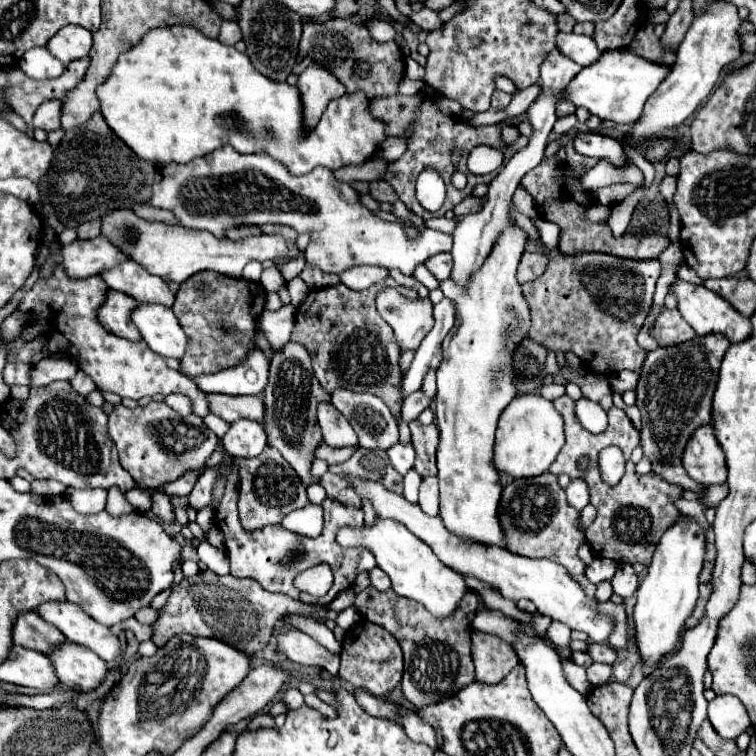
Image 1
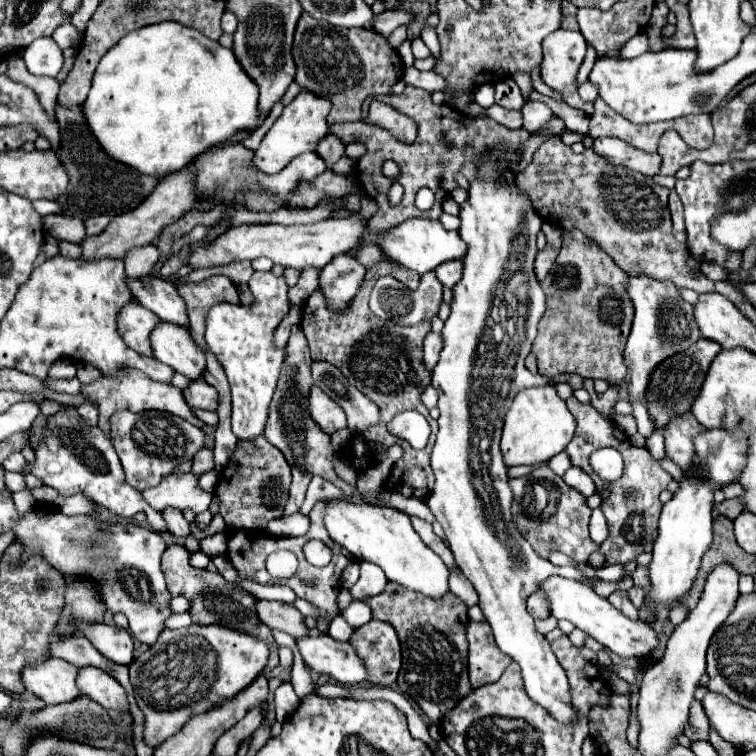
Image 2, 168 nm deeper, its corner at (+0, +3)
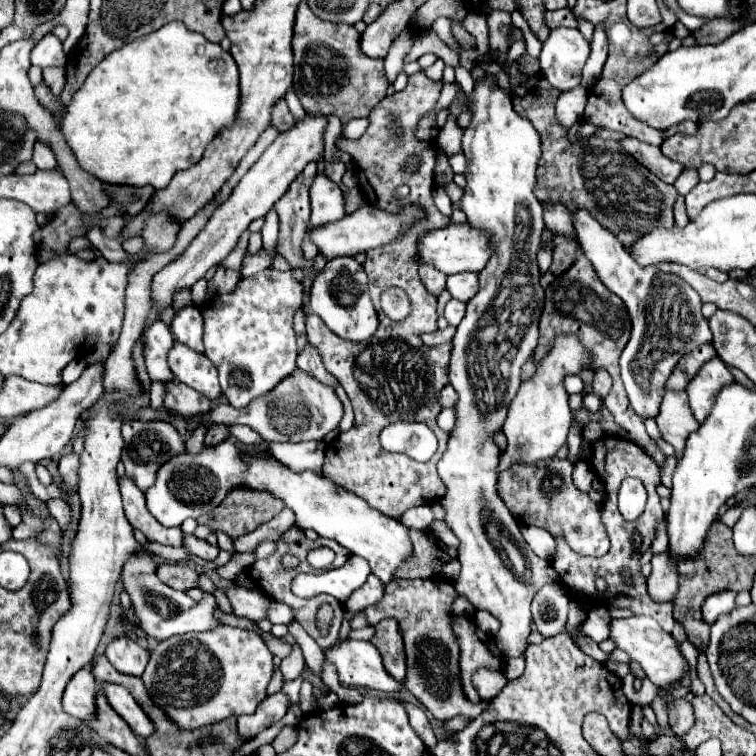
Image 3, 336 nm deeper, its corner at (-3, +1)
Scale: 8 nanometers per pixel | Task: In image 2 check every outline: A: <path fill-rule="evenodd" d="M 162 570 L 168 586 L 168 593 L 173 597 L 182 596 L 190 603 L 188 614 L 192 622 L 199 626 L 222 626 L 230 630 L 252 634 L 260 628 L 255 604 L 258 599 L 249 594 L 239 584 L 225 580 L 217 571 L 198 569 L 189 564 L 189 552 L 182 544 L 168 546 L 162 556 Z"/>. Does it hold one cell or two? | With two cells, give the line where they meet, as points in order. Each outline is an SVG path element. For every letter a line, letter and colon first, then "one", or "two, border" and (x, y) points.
A: one

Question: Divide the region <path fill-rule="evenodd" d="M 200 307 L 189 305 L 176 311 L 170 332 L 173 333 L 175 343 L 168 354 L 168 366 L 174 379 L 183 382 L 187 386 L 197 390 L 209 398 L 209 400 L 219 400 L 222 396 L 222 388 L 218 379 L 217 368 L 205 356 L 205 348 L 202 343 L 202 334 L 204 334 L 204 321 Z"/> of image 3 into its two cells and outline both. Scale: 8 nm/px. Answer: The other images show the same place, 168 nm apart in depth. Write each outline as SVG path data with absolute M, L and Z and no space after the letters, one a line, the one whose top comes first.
M189 305L176 311L170 325L170 332L173 333L176 342L181 342L200 354L205 353L202 343L202 334L204 334L204 321L202 319L201 308Z
M175 342L168 354L168 366L174 379L197 390L209 400L221 398L217 368L204 353L197 353L185 344Z

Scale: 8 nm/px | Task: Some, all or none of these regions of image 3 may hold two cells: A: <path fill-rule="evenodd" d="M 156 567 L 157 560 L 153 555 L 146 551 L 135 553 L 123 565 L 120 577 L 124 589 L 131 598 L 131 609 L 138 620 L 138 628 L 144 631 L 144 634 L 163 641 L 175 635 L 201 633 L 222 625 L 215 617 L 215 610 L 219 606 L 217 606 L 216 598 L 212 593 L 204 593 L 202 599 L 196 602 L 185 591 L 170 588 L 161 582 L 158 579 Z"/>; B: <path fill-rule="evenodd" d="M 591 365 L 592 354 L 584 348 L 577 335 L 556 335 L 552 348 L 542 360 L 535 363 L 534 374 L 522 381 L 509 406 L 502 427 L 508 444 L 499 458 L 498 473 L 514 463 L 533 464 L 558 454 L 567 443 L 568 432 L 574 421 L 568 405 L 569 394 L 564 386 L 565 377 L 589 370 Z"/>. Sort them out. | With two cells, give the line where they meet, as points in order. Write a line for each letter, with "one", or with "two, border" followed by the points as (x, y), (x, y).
A: one
B: one

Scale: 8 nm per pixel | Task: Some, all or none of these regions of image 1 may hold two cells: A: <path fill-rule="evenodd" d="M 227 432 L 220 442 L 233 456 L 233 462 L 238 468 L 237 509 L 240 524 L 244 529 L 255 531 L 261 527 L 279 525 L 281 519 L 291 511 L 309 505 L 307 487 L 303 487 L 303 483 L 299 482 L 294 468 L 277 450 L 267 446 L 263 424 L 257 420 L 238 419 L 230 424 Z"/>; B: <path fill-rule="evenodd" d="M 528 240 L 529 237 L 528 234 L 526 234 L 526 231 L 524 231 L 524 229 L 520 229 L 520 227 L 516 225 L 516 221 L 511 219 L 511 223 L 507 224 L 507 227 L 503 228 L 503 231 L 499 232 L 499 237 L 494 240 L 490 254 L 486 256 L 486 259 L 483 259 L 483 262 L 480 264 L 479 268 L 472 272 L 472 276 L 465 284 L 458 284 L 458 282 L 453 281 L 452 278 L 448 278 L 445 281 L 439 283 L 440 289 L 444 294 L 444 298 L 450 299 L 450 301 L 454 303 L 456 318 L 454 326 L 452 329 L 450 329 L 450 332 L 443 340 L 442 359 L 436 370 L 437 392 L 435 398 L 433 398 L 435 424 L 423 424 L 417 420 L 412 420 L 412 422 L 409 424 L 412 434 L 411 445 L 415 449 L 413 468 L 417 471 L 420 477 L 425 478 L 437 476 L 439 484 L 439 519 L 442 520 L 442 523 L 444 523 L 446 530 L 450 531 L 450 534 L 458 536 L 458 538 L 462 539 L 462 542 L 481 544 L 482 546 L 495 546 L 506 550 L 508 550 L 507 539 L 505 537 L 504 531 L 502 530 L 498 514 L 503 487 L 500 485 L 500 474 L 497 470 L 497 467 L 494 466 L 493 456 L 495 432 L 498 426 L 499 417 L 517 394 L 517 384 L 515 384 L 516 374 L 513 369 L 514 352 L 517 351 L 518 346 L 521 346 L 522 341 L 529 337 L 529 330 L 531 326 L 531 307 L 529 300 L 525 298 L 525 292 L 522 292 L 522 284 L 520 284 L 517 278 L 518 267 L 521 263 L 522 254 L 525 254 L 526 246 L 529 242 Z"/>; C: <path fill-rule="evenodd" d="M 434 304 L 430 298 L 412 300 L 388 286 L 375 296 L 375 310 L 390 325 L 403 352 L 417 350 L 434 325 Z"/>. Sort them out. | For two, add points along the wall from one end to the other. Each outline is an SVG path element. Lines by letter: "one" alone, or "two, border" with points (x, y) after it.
A: two, border (267, 446), (256, 456), (233, 458)
B: two, border (435, 424), (438, 429), (438, 442), (435, 449), (437, 475)
C: one

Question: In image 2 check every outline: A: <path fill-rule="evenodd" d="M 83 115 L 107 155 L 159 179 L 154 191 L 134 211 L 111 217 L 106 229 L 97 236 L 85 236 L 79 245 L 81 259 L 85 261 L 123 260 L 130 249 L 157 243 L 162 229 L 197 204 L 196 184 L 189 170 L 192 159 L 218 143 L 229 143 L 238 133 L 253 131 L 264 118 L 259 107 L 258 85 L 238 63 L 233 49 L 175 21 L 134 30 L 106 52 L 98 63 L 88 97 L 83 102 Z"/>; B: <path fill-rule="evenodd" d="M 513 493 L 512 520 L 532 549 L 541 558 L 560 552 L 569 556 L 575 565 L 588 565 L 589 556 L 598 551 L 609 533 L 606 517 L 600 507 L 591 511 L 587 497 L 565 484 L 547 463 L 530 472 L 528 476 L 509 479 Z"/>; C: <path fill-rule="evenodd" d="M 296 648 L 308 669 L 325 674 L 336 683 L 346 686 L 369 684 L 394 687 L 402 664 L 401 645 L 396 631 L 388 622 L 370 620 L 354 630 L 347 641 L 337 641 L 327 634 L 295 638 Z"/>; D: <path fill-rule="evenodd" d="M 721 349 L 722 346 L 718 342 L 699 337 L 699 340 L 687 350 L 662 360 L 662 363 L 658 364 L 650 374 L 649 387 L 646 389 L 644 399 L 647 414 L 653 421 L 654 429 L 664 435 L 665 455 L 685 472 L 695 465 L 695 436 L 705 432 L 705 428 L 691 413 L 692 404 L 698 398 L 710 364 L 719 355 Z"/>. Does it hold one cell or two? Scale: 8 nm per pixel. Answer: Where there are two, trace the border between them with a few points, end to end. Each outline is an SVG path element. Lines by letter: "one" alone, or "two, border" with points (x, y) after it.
A: two, border (188, 166), (185, 165), (179, 170), (173, 171), (159, 179)
B: two, border (591, 511), (588, 535), (598, 545)
C: two, border (347, 641), (362, 661), (366, 673), (366, 683)
D: two, border (690, 412), (687, 411), (682, 415), (676, 416), (662, 432)

